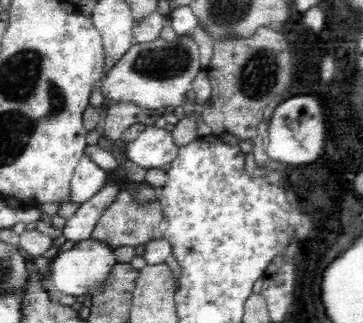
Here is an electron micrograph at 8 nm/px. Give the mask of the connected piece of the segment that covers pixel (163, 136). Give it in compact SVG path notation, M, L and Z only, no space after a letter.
M146 126L139 136L125 144L128 160L145 170L150 168L166 168L176 159L178 150L173 143L171 131L154 126Z

